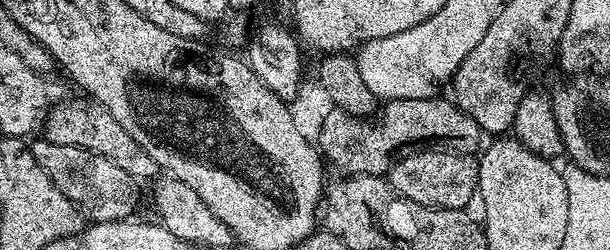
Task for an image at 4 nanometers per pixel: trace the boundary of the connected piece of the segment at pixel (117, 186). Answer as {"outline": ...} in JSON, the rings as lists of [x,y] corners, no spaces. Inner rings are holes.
{"outline":[[[45,139],[33,142],[30,150],[36,163],[44,169],[44,175],[48,175],[48,179],[52,179],[59,191],[91,222],[124,221],[133,214],[130,212],[138,201],[138,189],[134,186],[137,185],[136,178],[116,167],[112,159],[81,149],[78,145],[53,145]]]}

